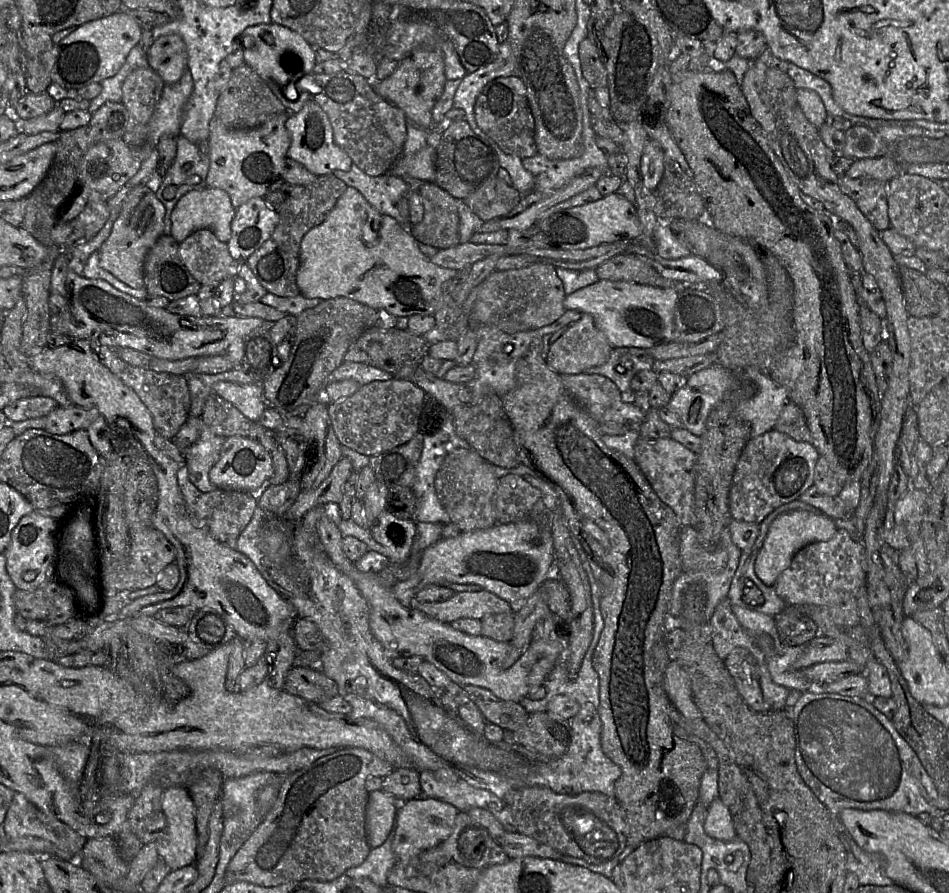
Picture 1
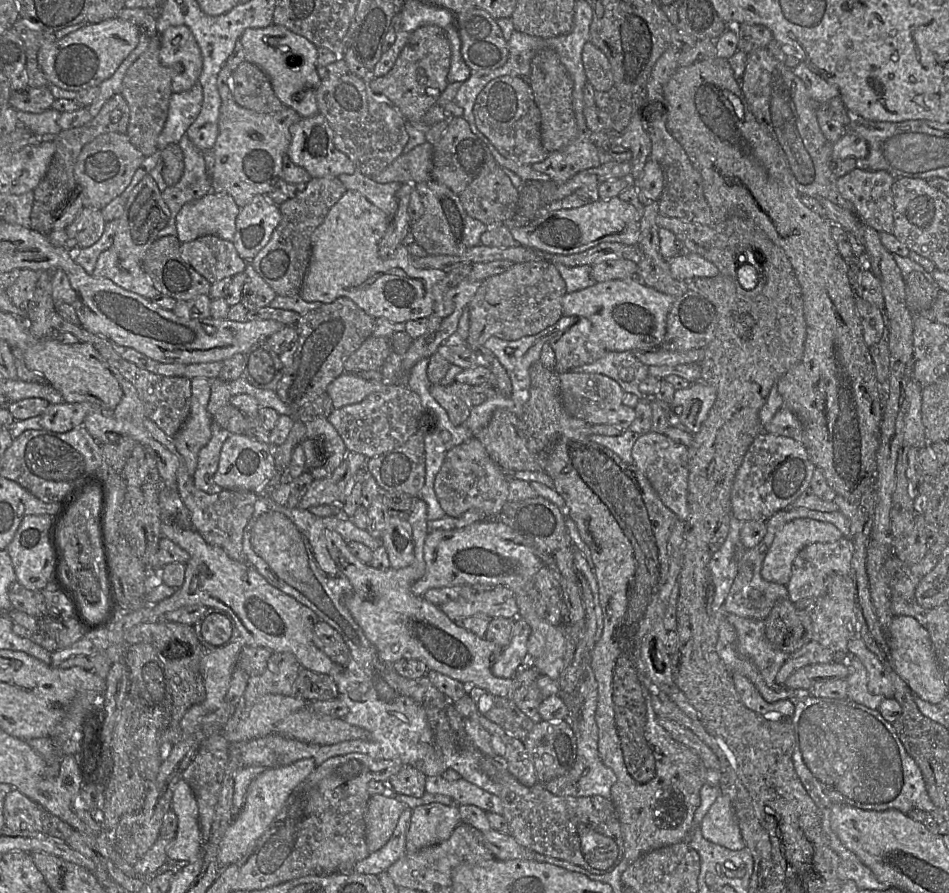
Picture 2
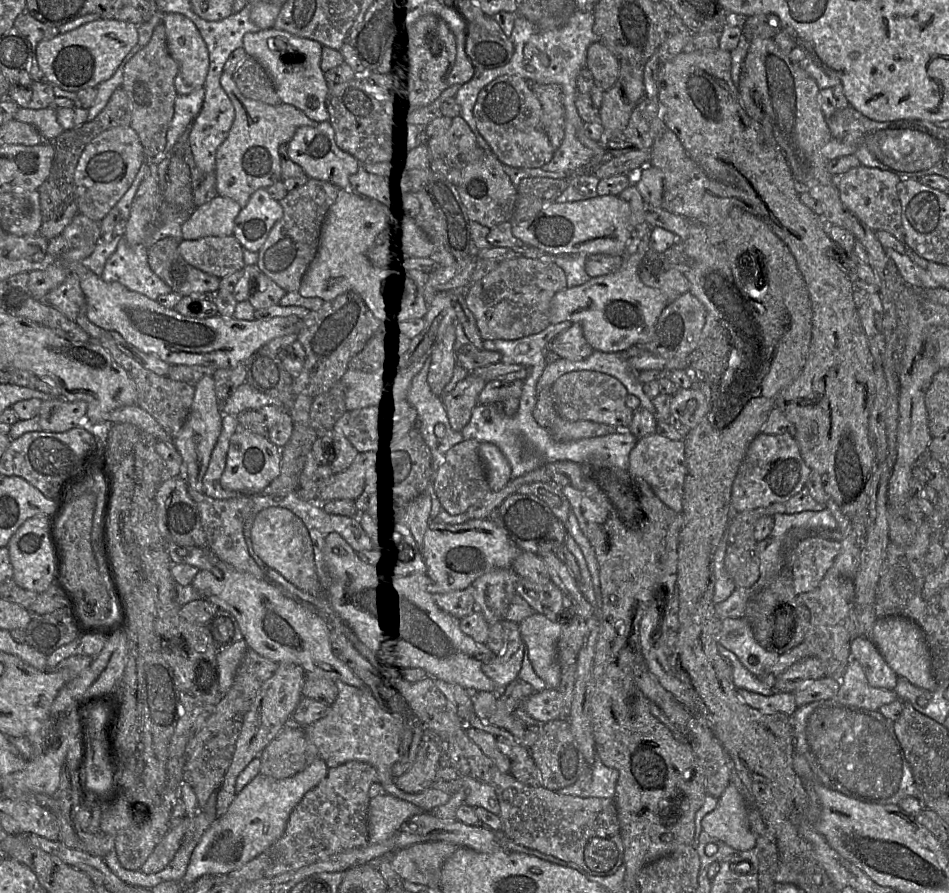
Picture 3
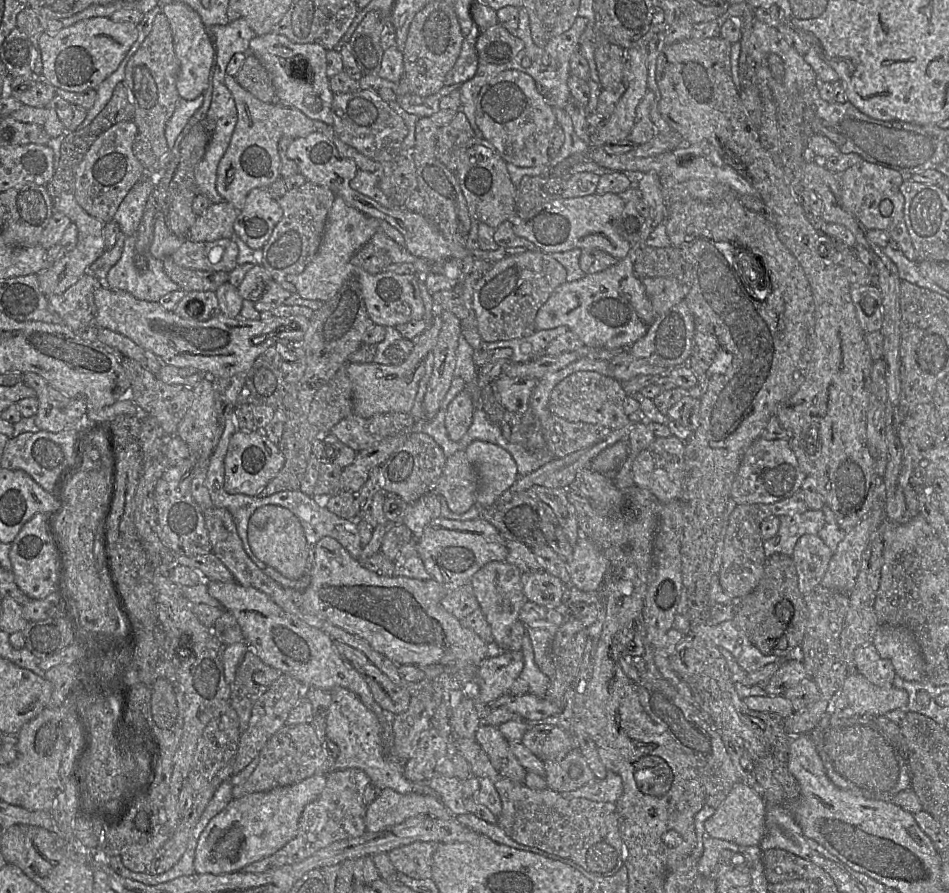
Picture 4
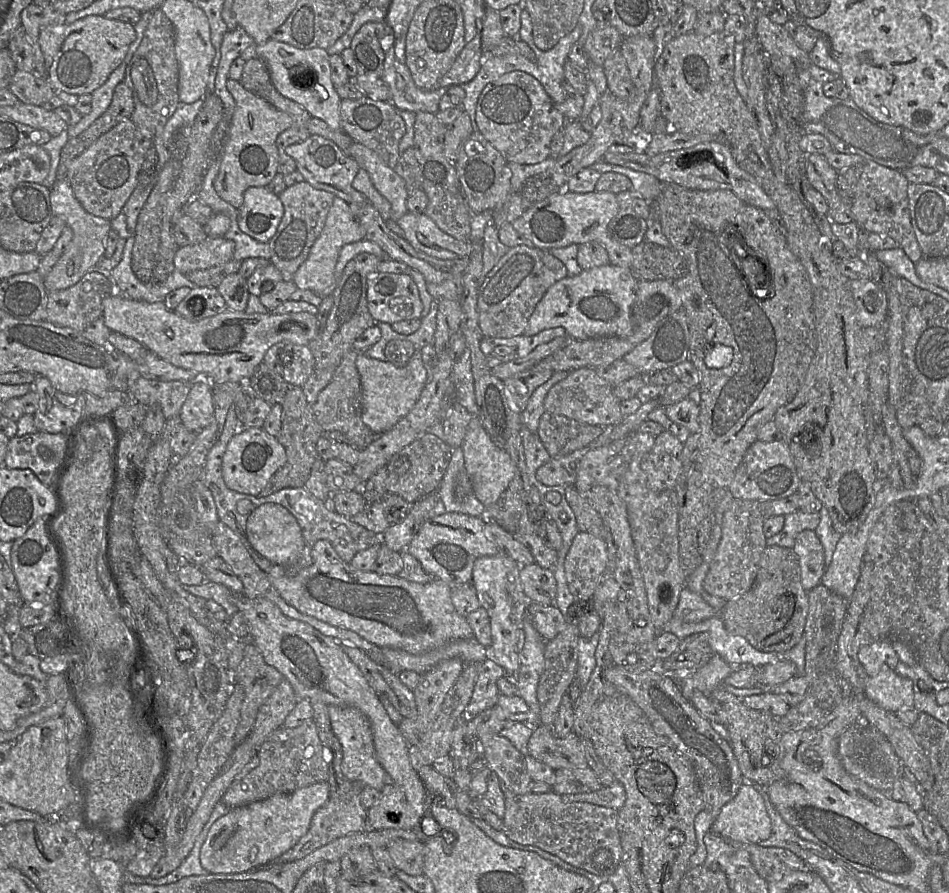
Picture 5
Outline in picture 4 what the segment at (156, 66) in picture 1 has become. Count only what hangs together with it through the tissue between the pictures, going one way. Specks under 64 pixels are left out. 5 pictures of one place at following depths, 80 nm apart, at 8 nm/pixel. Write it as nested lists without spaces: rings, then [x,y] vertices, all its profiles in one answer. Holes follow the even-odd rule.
[[[182,2],[167,3],[163,6],[162,13],[169,21],[174,51],[180,65],[176,85],[178,94],[185,100],[194,100],[201,94],[204,94],[208,87],[209,74],[215,61],[213,43],[201,17],[187,4]]]

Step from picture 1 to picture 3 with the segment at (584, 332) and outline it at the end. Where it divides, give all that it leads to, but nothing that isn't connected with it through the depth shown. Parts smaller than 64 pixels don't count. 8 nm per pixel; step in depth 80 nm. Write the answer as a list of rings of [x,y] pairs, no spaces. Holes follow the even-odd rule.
[[[578,323],[558,334],[548,344],[548,351],[556,353],[561,359],[580,361],[589,357],[594,349],[586,341],[582,326]]]

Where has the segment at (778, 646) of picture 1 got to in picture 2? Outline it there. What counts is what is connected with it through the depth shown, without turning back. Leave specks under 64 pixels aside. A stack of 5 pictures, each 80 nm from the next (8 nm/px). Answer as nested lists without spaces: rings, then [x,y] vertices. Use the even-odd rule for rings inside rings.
[[[727,614],[727,620],[736,629],[738,652],[754,664],[769,687],[786,688],[776,682],[776,675],[790,654],[773,648],[766,637],[764,620],[735,614]]]

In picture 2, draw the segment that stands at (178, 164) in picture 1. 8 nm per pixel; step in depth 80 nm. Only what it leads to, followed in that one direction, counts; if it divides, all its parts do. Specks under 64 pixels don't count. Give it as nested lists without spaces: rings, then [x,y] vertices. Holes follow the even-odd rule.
[[[186,134],[179,141],[184,156],[184,170],[180,180],[162,191],[162,197],[173,193],[173,198],[187,199],[184,204],[212,192],[212,179],[207,174],[204,153]]]

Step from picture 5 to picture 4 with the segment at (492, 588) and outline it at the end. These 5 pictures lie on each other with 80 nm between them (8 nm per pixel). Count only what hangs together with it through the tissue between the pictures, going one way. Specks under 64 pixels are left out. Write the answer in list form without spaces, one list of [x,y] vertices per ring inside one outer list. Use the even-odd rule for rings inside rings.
[[[492,561],[479,569],[471,578],[470,584],[479,602],[479,608],[492,629],[494,642],[488,644],[489,655],[497,656],[503,651],[511,651],[511,627],[518,621],[521,608],[528,601],[523,591],[521,576],[521,570],[515,565],[507,561]]]

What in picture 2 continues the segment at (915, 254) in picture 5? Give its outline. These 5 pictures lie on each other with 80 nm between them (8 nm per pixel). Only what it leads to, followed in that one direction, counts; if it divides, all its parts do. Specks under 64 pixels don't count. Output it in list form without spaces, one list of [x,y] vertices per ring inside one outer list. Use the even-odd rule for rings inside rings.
[[[856,167],[847,174],[837,178],[840,195],[853,206],[854,214],[865,225],[877,232],[893,233],[894,202],[892,184],[895,178],[885,170],[864,170]]]

